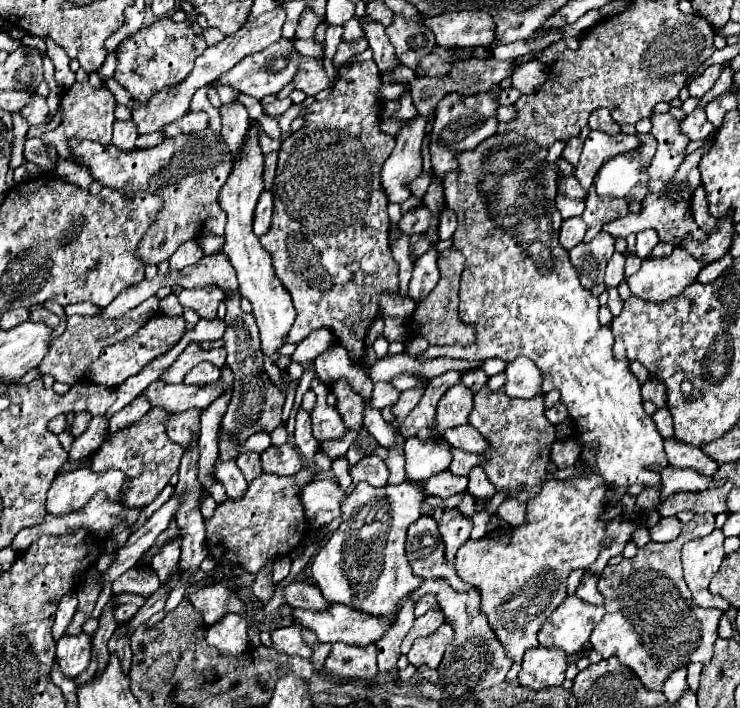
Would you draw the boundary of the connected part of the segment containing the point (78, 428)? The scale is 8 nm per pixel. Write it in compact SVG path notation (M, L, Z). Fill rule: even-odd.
M81 412L81 414L75 414L75 420L73 420L73 426L71 426L71 432L73 432L73 436L75 438L79 438L87 428L89 428L89 422L91 422L91 414L85 414L85 412Z

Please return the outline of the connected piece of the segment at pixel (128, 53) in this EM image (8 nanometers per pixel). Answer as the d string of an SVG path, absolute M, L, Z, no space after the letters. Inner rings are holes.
M169 16L127 36L115 50L117 68L113 78L131 94L135 102L145 104L153 92L179 86L193 70L195 58L207 48L203 36L197 36L189 24L173 22Z

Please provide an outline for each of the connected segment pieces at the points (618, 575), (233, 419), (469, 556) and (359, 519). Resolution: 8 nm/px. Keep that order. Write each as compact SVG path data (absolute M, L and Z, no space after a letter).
M695 516L683 524L681 534L671 542L649 542L637 550L635 558L623 560L617 566L607 566L599 576L599 592L605 602L605 616L591 634L591 646L603 658L615 656L629 666L647 690L663 690L667 676L689 662L709 664L717 640L717 624L723 616L717 608L701 608L693 602L685 586L681 548L695 536L711 534L715 516Z
M227 296L227 314L225 314L225 352L227 352L227 366L235 374L235 384L233 384L233 396L229 402L229 408L221 420L219 428L219 438L231 438L233 442L241 444L245 442L251 434L257 432L267 432L271 434L279 424L281 424L281 410L285 402L285 394L269 380L265 366L263 366L263 352L261 352L261 340L259 340L259 330L255 326L255 318L251 314L245 314L239 306L241 298L239 296Z
M593 470L593 476L577 476L567 480L549 480L541 488L537 496L529 500L527 520L525 524L511 530L507 538L481 538L477 542L467 540L457 552L455 566L461 580L475 584L481 592L481 610L489 620L491 630L497 634L505 656L515 664L521 664L523 654L529 648L537 648L537 632L545 618L565 600L567 596L567 576L575 568L587 568L595 562L601 546L603 546L603 528L599 522L599 514L603 512L603 492L605 480Z
M359 482L351 494L341 498L341 506L357 506L357 510L341 510L341 526L337 528L337 532L331 534L327 544L319 548L311 564L313 580L329 602L345 604L373 616L387 616L399 612L397 602L407 592L417 590L423 582L423 578L417 578L411 572L411 566L405 558L405 538L407 538L407 528L413 522L417 522L417 518L421 518L421 508L425 498L427 498L425 486L415 482L403 482L397 486L387 484L383 488L373 488L367 482Z

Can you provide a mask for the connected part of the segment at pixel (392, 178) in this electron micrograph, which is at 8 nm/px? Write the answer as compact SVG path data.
M417 116L413 122L409 122L399 134L397 134L397 146L393 148L391 156L385 160L383 168L381 168L381 186L385 186L385 194L389 198L389 202L405 202L411 194L409 194L409 184L421 174L423 162L421 162L421 140L425 134L425 118Z

